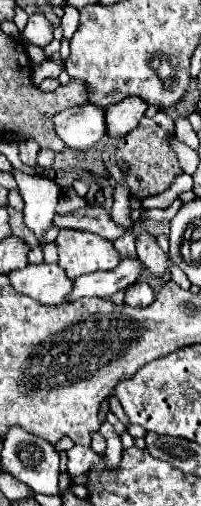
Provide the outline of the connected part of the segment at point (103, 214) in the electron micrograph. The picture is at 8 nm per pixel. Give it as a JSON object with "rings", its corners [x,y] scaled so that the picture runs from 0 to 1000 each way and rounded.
{"rings":[[[418,407],[358,423],[299,427],[279,423],[259,443],[279,451],[358,451],[358,455],[428,455],[458,462],[488,462],[507,470],[537,474],[577,474],[617,462],[617,451],[597,451],[537,423],[537,415],[517,415],[507,407]]]}

